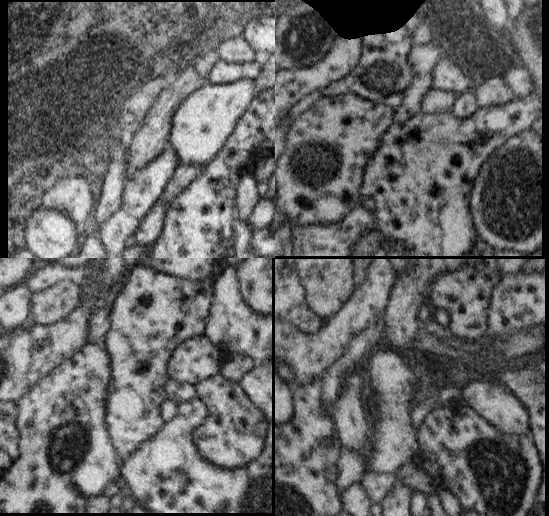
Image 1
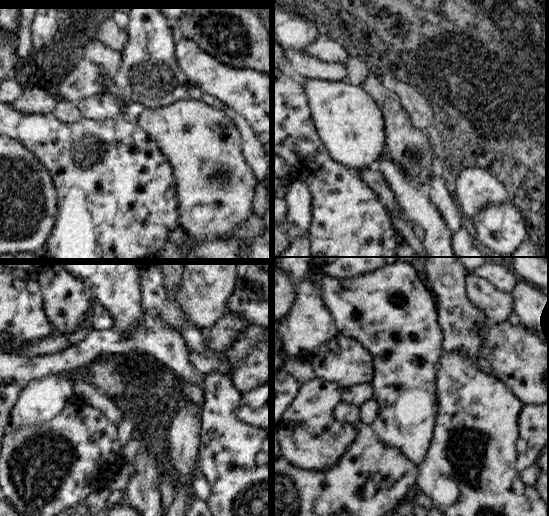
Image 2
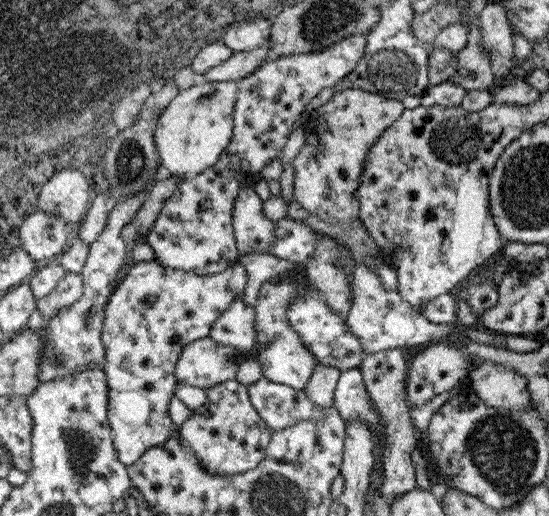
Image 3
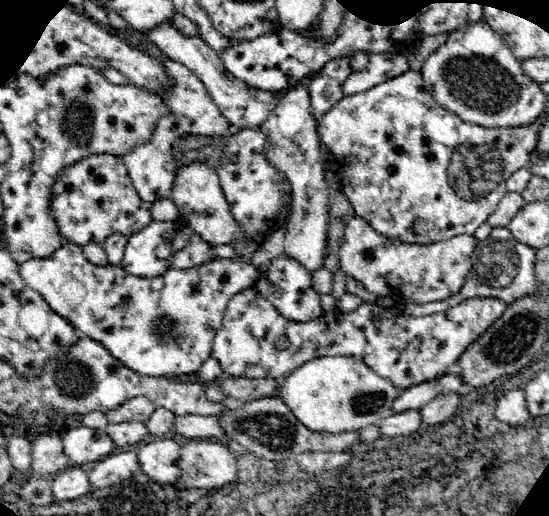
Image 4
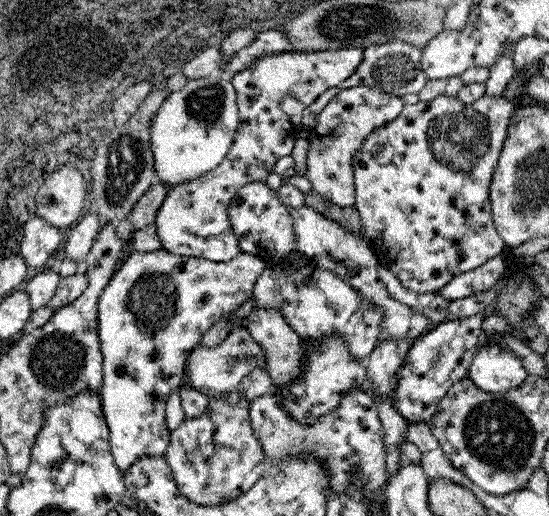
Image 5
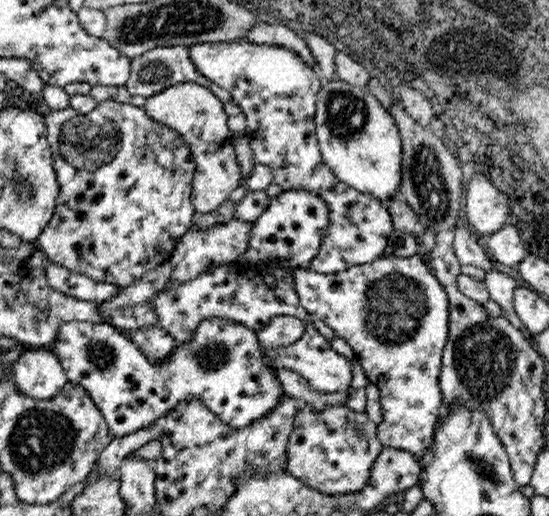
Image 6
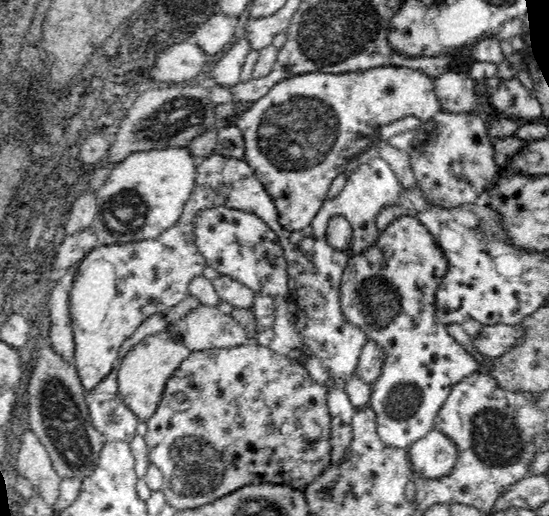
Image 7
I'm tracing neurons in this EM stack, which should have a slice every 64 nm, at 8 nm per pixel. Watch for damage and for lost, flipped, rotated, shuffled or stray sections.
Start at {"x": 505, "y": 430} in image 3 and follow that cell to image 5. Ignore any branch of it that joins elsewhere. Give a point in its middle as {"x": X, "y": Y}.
{"x": 497, "y": 441}

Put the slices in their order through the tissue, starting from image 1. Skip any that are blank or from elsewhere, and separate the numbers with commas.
1, 2, 3, 4, 5, 6, 7

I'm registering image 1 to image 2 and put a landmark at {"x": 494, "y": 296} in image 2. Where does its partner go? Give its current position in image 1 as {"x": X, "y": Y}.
{"x": 51, "y": 299}

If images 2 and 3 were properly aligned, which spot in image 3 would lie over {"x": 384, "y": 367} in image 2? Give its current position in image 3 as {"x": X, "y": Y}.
{"x": 161, "y": 367}

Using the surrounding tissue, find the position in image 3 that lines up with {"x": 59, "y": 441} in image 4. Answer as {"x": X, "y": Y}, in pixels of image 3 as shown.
{"x": 2, "y": 336}

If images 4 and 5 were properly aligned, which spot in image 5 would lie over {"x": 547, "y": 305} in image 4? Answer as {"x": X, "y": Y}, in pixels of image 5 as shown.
{"x": 386, "y": 10}

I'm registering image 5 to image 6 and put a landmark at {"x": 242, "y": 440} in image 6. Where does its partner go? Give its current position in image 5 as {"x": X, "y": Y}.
{"x": 303, "y": 444}

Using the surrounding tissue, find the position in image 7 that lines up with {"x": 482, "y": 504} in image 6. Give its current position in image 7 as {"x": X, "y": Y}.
{"x": 467, "y": 0}

